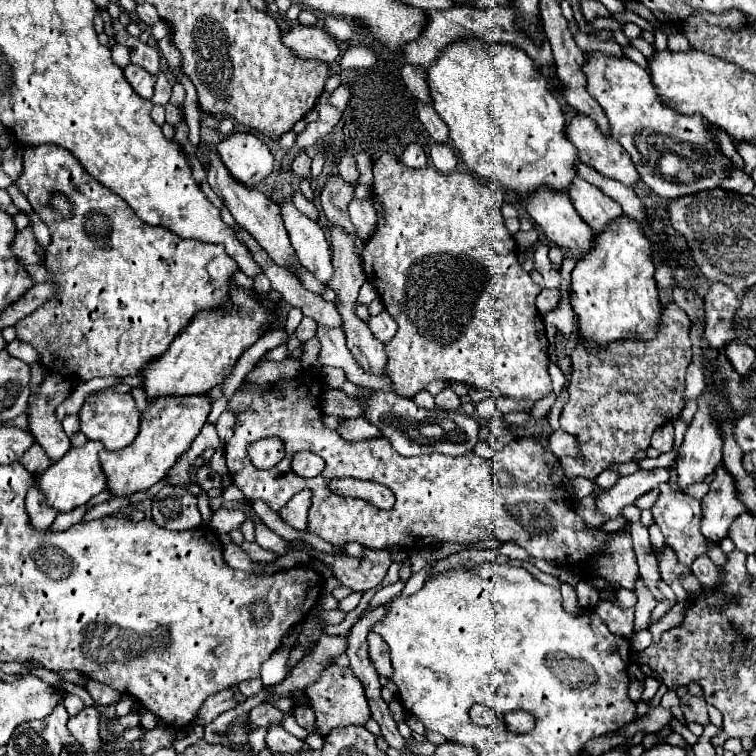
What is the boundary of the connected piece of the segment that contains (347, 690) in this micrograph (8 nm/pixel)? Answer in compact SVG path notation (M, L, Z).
M330 665L324 669L322 677L306 689L306 695L312 701L312 709L316 711L316 725L318 735L326 737L334 727L346 727L346 725L364 725L370 717L370 709L366 705L366 697L362 695L362 684L356 677L348 677L346 671L338 665Z

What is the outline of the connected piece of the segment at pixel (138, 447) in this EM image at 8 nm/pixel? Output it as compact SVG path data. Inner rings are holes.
M206 395L190 397L162 397L150 401L140 419L140 433L132 445L120 451L100 451L98 459L108 479L108 491L112 497L130 497L140 491L148 491L154 483L164 479L170 467L180 459L190 443L200 433L210 413L210 401Z

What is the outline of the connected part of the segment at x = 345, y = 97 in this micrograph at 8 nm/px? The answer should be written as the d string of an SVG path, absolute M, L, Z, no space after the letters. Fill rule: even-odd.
M340 85L331 93L330 103L341 111L344 111L350 100L350 95L350 89L344 85Z

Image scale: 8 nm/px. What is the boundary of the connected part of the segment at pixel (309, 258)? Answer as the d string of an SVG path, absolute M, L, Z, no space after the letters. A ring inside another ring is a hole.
M284 199L280 203L280 209L282 209L282 219L298 261L318 281L328 285L328 281L334 275L334 269L330 261L330 245L326 241L326 235L312 219L302 215L290 199Z

